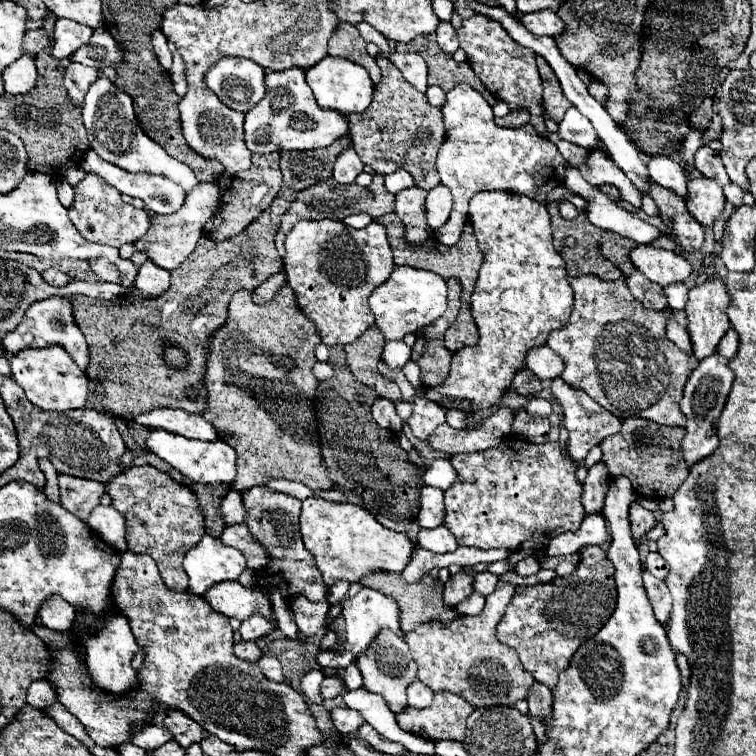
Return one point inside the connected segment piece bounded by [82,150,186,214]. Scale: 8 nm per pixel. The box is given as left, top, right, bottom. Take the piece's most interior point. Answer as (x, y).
(160, 195)

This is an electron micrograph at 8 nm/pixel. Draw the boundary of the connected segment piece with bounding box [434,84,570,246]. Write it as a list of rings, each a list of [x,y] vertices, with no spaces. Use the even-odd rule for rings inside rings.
[[[458,84],[446,94],[442,112],[446,124],[446,140],[438,152],[438,174],[442,184],[452,190],[454,208],[448,222],[434,231],[434,237],[441,244],[456,244],[466,224],[468,202],[476,192],[516,192],[546,204],[546,192],[554,188],[554,184],[562,184],[562,176],[570,164],[556,150],[556,144],[538,136],[532,124],[524,124],[520,128],[496,126],[492,106],[480,96],[478,90],[466,84]]]

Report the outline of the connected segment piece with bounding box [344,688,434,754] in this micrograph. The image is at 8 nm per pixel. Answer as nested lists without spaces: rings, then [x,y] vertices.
[[[360,688],[346,692],[344,704],[352,710],[358,710],[366,718],[366,722],[372,724],[384,738],[404,744],[408,752],[434,754],[434,744],[430,744],[428,740],[418,740],[418,736],[410,736],[410,732],[402,732],[402,728],[398,728],[398,722],[386,706],[386,702],[382,700],[382,696]]]

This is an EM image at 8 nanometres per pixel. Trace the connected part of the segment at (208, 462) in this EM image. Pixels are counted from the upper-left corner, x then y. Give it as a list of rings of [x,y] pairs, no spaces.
[[[152,428],[146,434],[144,440],[144,450],[154,452],[162,460],[166,460],[170,466],[180,470],[184,476],[188,476],[194,482],[202,484],[232,484],[236,480],[236,468],[234,468],[234,448],[230,448],[226,442],[216,440],[216,442],[202,442],[202,440],[190,440],[178,434],[172,434],[162,428]]]

